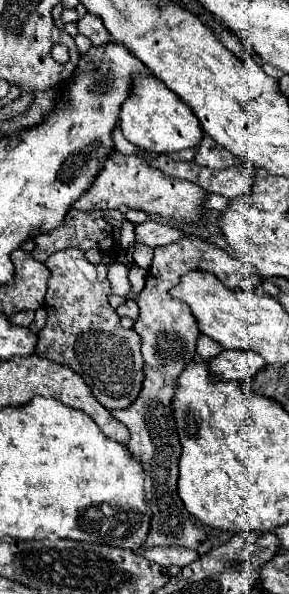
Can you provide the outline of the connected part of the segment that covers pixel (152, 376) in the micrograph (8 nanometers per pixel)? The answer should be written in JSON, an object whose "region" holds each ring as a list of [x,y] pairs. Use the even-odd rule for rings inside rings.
{"region":[[[185,237],[181,241],[175,241],[173,245],[163,245],[155,249],[155,257],[151,263],[151,269],[147,271],[147,283],[141,295],[135,299],[139,305],[139,319],[135,323],[135,331],[141,337],[141,351],[143,351],[143,387],[133,405],[127,409],[111,411],[111,415],[121,421],[131,437],[127,441],[127,449],[141,459],[145,467],[145,493],[151,503],[153,511],[153,525],[151,533],[145,541],[145,547],[187,547],[197,551],[199,555],[207,553],[211,549],[207,535],[191,523],[189,513],[183,507],[183,501],[177,495],[177,473],[179,473],[179,455],[181,455],[181,443],[177,437],[177,425],[173,417],[173,397],[177,389],[177,379],[187,363],[195,357],[195,341],[199,337],[197,321],[191,315],[189,307],[181,301],[175,301],[169,297],[167,289],[179,283],[179,277],[191,269],[203,269],[203,267],[223,267],[223,271],[233,271],[233,257],[229,257],[223,249],[195,239]]]}

